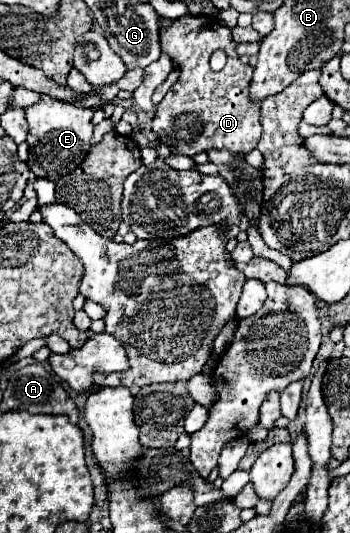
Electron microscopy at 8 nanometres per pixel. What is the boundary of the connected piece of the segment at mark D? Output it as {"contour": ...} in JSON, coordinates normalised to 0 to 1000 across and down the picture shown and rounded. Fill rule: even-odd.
{"contour":[[[523,30],[506,38],[460,34],[460,94],[494,109],[494,120],[517,131],[511,150],[471,176],[449,210],[437,218],[437,248],[449,248],[454,263],[477,270],[506,289],[551,293],[563,285],[591,285],[603,278],[643,278],[666,289],[711,289],[734,278],[746,259],[746,229],[740,229],[740,195],[717,195],[711,154],[723,139],[723,124],[694,120],[683,101],[671,98],[671,79],[660,75],[660,56],[626,41],[614,30]],[[614,94],[649,98],[649,124],[631,135],[609,135],[597,128],[597,109]]]}

